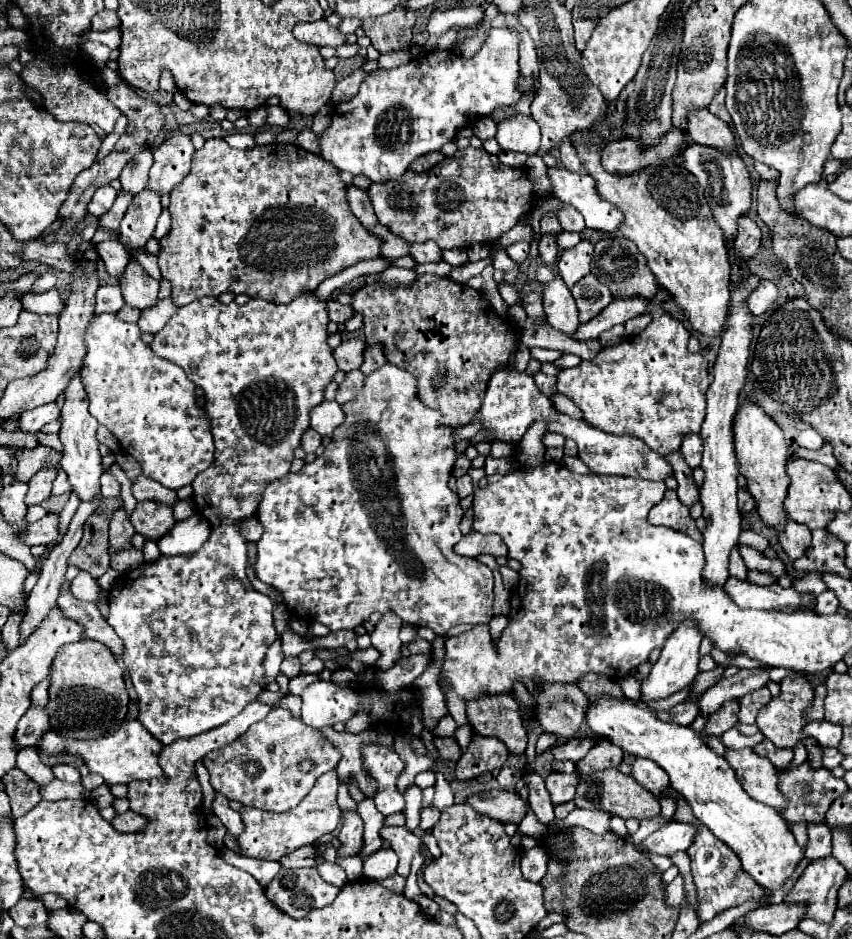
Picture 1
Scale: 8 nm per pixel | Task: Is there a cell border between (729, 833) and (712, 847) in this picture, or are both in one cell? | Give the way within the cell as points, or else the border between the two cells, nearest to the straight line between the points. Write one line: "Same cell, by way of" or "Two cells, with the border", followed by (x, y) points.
Two cells, with the border (699, 823), (707, 826), (718, 840), (721, 840), (735, 852), (735, 855), (740, 859), (742, 870), (745, 872)

